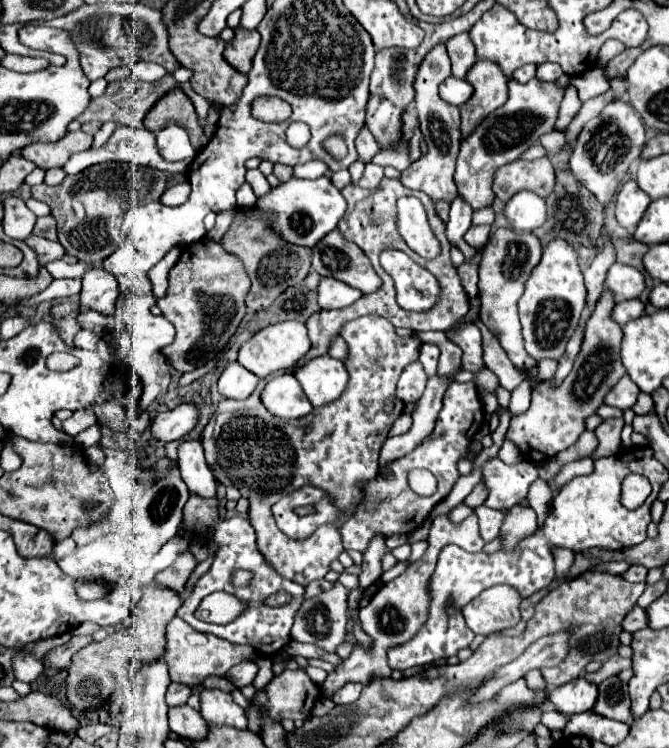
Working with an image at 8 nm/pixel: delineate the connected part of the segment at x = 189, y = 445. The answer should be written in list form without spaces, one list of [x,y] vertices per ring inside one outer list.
[[[186,440],[178,446],[178,470],[188,484],[190,494],[212,498],[216,494],[216,480],[206,466],[202,440]]]

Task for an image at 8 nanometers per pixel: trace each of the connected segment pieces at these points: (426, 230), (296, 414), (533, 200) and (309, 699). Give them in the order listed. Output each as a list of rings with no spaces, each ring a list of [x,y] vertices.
[[[406,196],[398,200],[396,226],[406,244],[420,256],[434,258],[440,252],[440,244],[432,234],[432,228],[428,226],[424,206],[420,204],[418,198]]]
[[[282,374],[282,376],[272,378],[264,386],[260,398],[268,412],[284,420],[302,418],[312,412],[312,404],[304,396],[300,384],[296,382],[292,374]]]
[[[526,190],[518,192],[506,202],[504,216],[514,230],[532,232],[544,224],[544,218],[546,218],[544,198]]]
[[[284,670],[280,676],[274,676],[270,680],[270,684],[264,688],[264,692],[260,692],[254,700],[250,710],[246,712],[248,716],[248,730],[252,732],[260,732],[260,708],[266,708],[266,714],[274,720],[282,720],[282,718],[290,718],[290,720],[298,720],[298,718],[308,718],[316,700],[322,696],[322,690],[308,678],[308,674],[304,670]]]

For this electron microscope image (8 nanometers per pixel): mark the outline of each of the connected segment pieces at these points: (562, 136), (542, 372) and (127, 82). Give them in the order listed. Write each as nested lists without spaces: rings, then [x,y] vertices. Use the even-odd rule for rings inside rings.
[[[552,130],[544,138],[540,138],[540,144],[546,148],[546,154],[556,154],[566,144],[566,130]]]
[[[540,360],[538,362],[538,374],[536,374],[536,378],[532,378],[532,376],[528,376],[528,380],[530,382],[534,382],[534,380],[550,380],[554,374],[556,374],[556,366],[558,366],[558,362],[556,360]]]
[[[166,74],[164,78],[160,78],[158,82],[142,82],[138,80],[136,76],[126,76],[122,80],[116,80],[116,82],[110,82],[106,92],[98,98],[92,98],[88,108],[78,116],[78,122],[88,122],[88,120],[100,120],[100,122],[110,122],[114,120],[116,124],[124,124],[124,126],[132,126],[132,128],[140,128],[142,126],[142,120],[144,120],[144,114],[152,108],[152,104],[162,98],[168,90],[172,90],[174,86],[178,86],[178,82]]]

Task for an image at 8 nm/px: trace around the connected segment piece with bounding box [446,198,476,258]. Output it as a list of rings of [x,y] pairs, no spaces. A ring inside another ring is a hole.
[[[456,198],[456,200],[452,202],[452,206],[450,206],[450,220],[448,220],[448,224],[446,224],[446,234],[448,234],[448,240],[454,242],[454,244],[464,252],[466,258],[470,258],[470,256],[476,254],[476,250],[470,248],[470,246],[462,240],[462,236],[464,236],[466,230],[470,228],[470,220],[472,220],[472,208],[470,208],[462,198]]]

